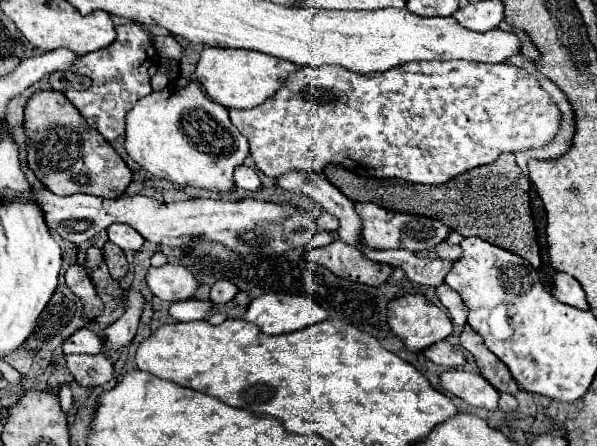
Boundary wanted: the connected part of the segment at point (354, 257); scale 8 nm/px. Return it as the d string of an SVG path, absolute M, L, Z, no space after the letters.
M334 240L332 244L322 246L322 248L306 250L304 256L310 262L328 268L332 274L340 278L366 284L366 286L374 286L374 288L382 286L392 274L390 264L378 264L378 262L366 260L360 252L356 252L356 248L342 244L342 240Z

